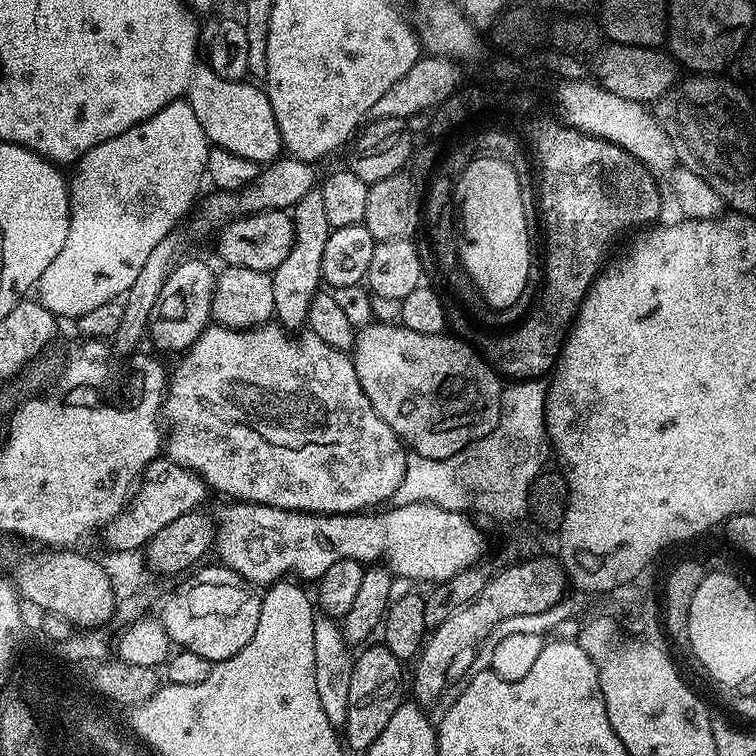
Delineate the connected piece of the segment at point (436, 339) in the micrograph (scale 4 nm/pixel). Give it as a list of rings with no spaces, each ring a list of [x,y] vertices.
[[[371,322],[355,333],[350,359],[370,406],[417,456],[435,460],[450,458],[467,444],[490,434],[500,421],[501,377],[471,343],[463,344],[460,340],[463,339],[452,334],[418,334],[399,323]]]

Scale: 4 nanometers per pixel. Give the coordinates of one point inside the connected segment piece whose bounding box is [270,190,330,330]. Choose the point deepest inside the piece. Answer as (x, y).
(298, 279)

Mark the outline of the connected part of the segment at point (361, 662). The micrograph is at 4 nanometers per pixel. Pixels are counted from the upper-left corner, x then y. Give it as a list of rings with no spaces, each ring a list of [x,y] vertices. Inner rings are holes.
[[[383,644],[374,645],[365,647],[363,653],[355,657],[350,676],[349,705],[342,736],[347,749],[356,751],[356,754],[362,754],[382,734],[383,727],[390,722],[390,715],[402,702],[402,662]]]

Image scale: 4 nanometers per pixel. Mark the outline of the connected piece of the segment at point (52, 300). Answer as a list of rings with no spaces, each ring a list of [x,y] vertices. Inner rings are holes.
[[[179,98],[171,100],[165,108],[158,110],[156,114],[148,120],[143,120],[136,124],[130,130],[94,146],[86,153],[81,160],[76,161],[74,171],[76,173],[70,176],[70,187],[68,190],[68,201],[70,202],[70,228],[66,230],[66,244],[62,250],[54,257],[54,262],[46,266],[46,271],[42,273],[42,278],[37,282],[34,289],[35,299],[46,310],[50,310],[52,315],[57,318],[63,316],[84,316],[87,312],[92,312],[95,308],[100,308],[103,304],[108,304],[112,299],[123,297],[130,290],[130,286],[137,280],[141,273],[142,266],[145,265],[146,258],[149,257],[154,246],[158,245],[169,233],[176,228],[175,224],[179,222],[180,215],[187,210],[192,199],[196,196],[196,191],[200,188],[200,176],[205,175],[208,162],[208,149],[210,145],[206,134],[202,130],[202,122],[194,118],[194,110],[188,105],[188,101]]]

